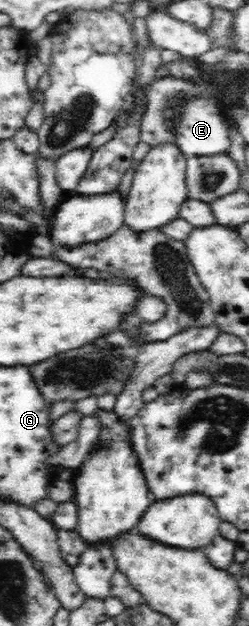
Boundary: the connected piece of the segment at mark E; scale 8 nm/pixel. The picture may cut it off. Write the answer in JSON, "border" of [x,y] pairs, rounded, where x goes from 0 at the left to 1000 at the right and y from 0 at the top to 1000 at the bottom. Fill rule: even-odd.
{"border":[[[755,157],[747,163],[731,163],[699,216],[707,216],[703,230],[755,251],[843,251],[867,246],[912,246],[924,240],[924,209],[900,182],[871,169],[871,163],[823,157]]]}

